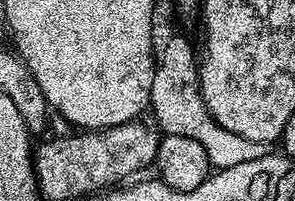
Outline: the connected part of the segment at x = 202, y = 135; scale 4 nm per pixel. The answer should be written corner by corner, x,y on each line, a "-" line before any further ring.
184,36
170,37
157,57
154,79
151,82
151,112
157,120
157,127
165,134
192,138
206,150
209,165
215,169
238,166
269,155
270,146
266,143
251,142
248,138
236,135
218,125
210,114
205,99
202,98
198,54
191,42

